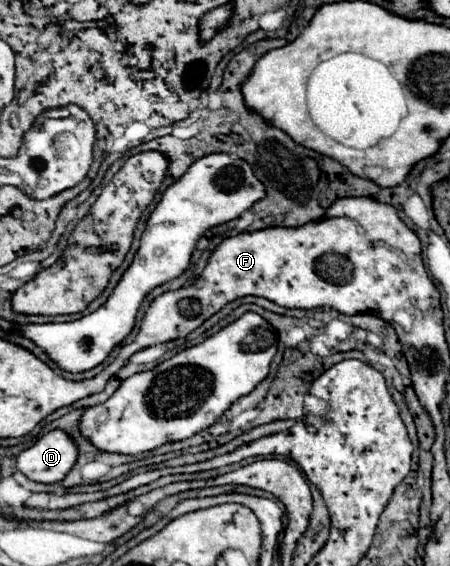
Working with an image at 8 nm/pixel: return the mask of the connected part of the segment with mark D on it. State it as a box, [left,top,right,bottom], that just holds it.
[17,430,77,482]

